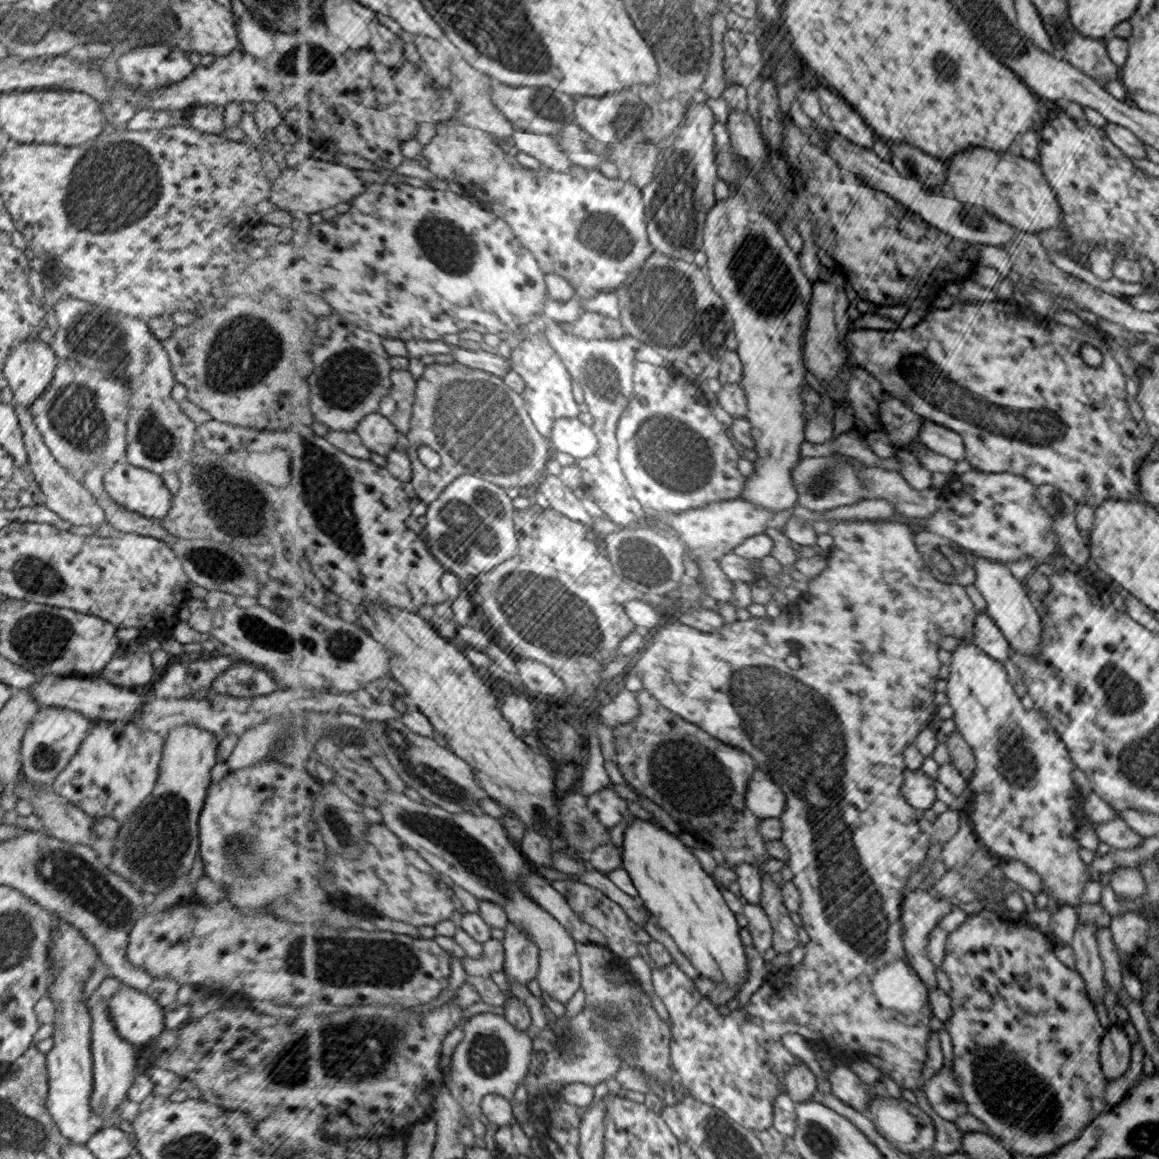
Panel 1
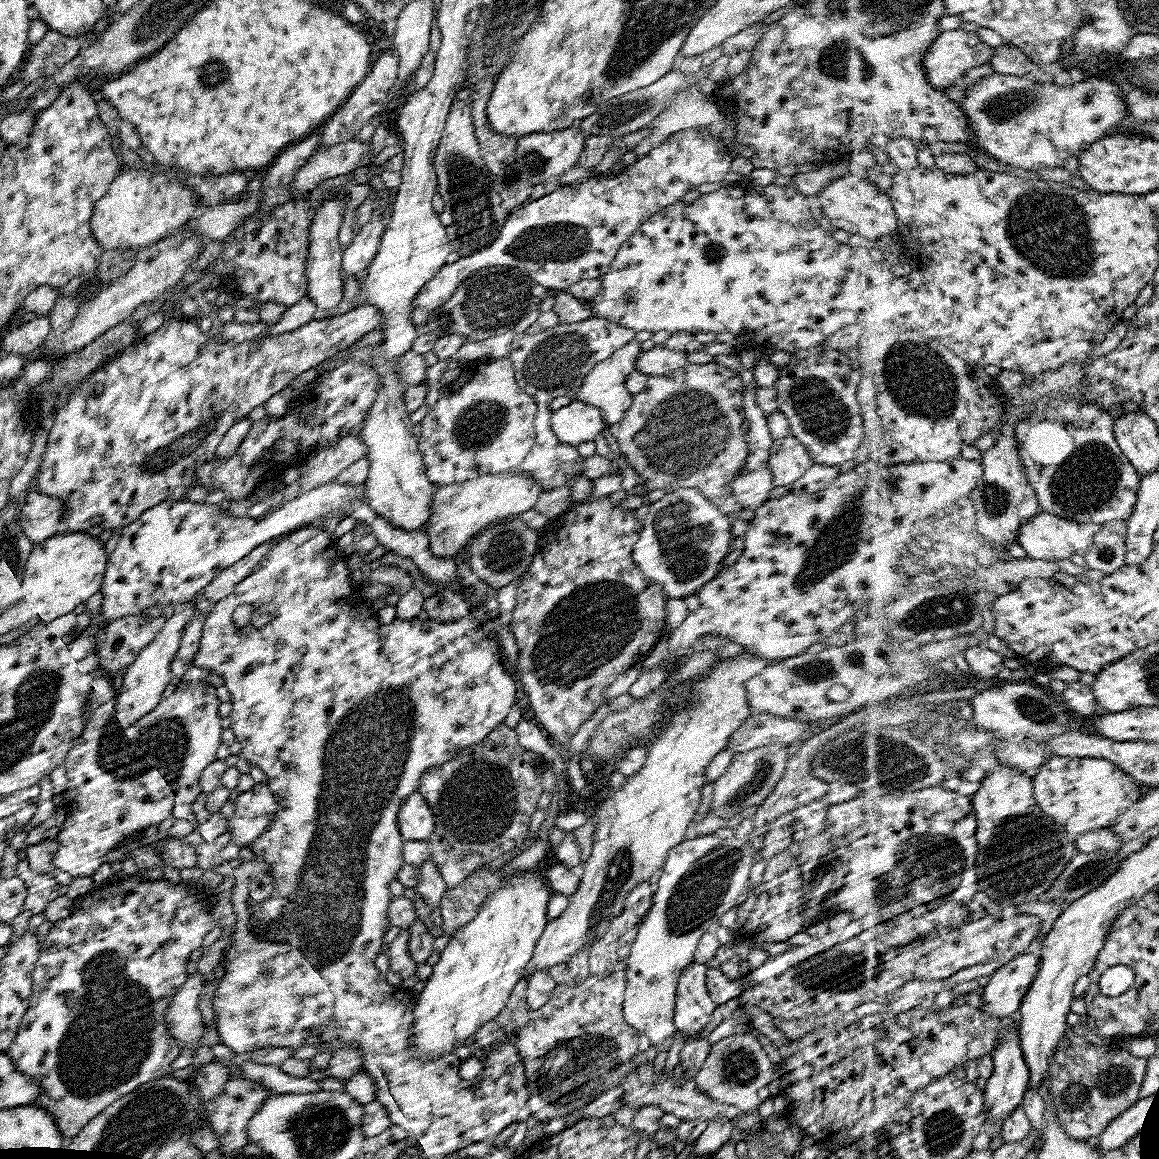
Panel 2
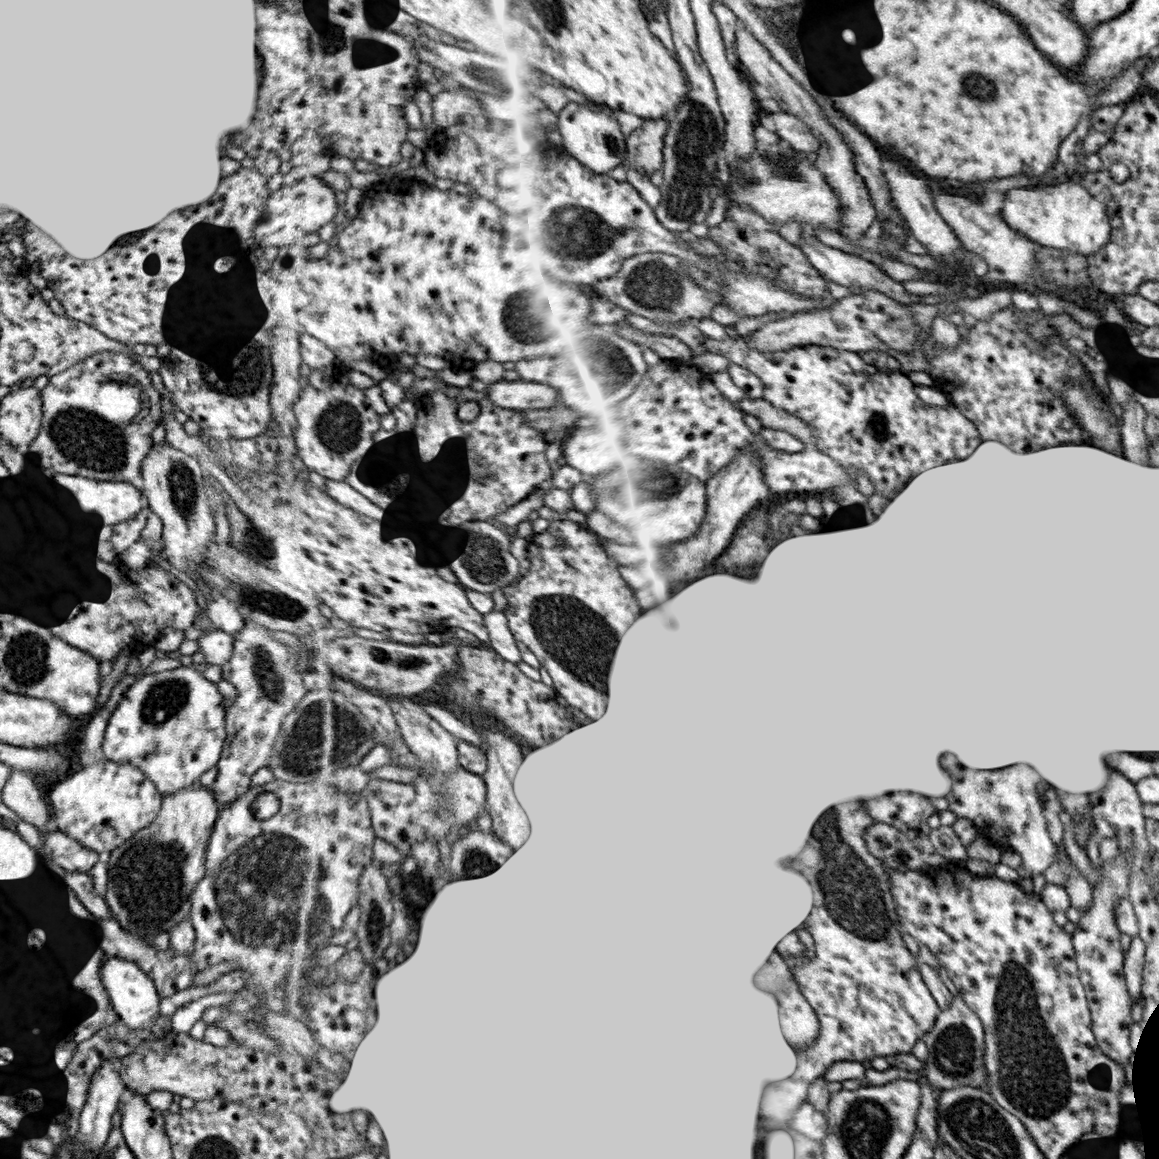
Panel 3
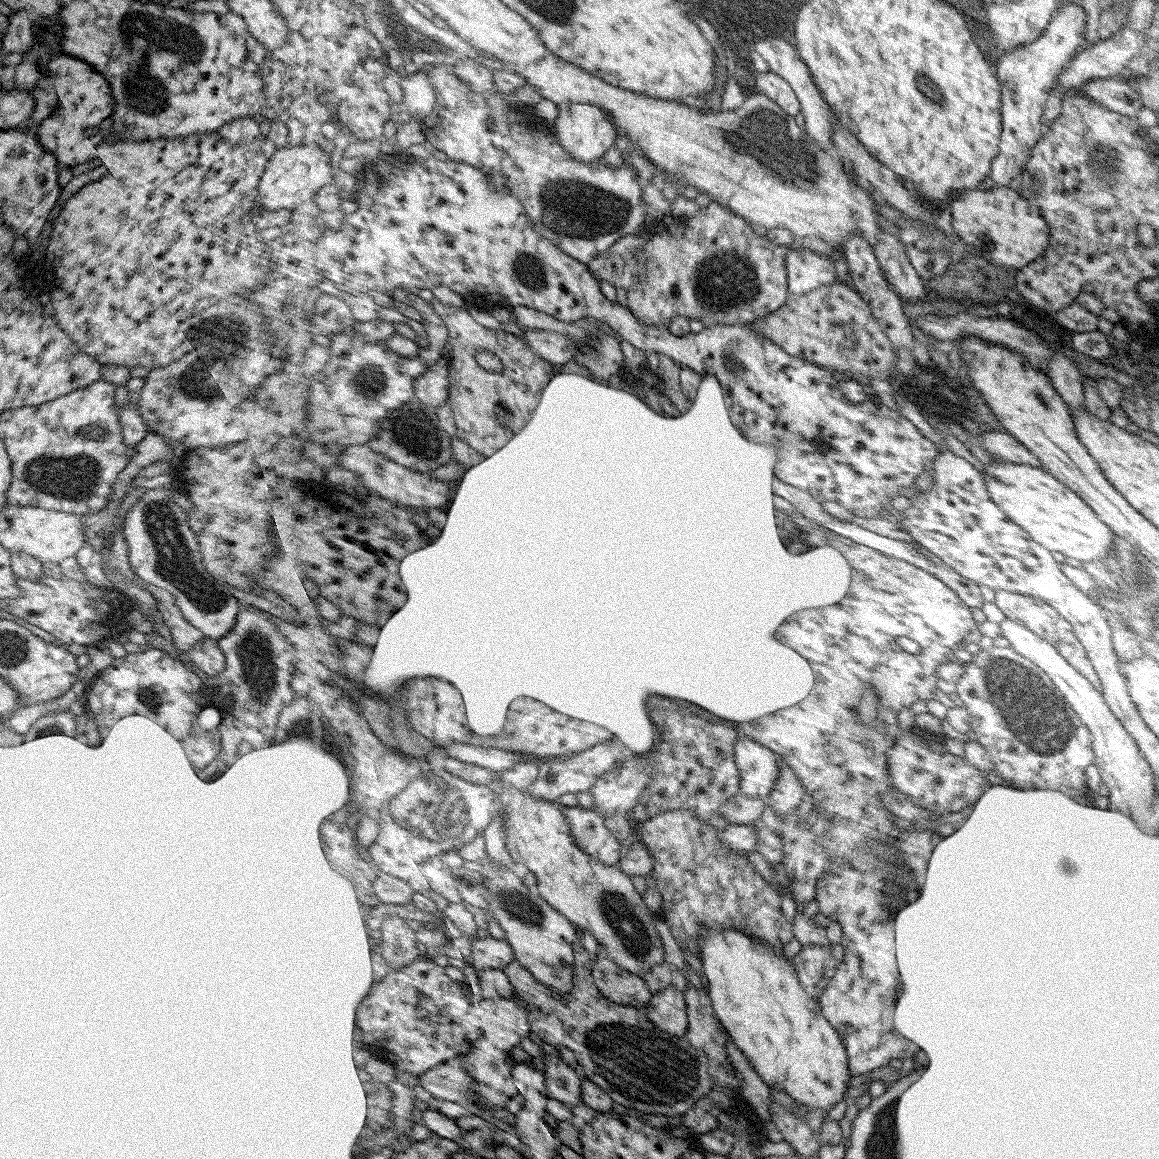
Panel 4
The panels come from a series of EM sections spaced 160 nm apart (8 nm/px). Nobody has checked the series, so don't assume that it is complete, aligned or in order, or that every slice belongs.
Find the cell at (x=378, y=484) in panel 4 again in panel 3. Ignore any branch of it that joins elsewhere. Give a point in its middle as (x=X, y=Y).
(x=345, y=494)

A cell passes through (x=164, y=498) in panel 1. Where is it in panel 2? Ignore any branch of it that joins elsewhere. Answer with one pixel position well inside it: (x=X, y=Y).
(x=1050, y=538)

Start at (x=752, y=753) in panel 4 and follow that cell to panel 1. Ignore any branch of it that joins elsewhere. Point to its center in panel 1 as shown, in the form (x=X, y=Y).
(x=764, y=798)

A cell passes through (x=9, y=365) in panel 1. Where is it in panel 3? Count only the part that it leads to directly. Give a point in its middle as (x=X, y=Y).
(x=17, y=421)

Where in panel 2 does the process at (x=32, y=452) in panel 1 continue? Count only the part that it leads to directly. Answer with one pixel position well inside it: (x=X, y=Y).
(x=1108, y=554)

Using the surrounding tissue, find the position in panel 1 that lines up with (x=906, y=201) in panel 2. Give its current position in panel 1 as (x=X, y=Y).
(x=257, y=175)

